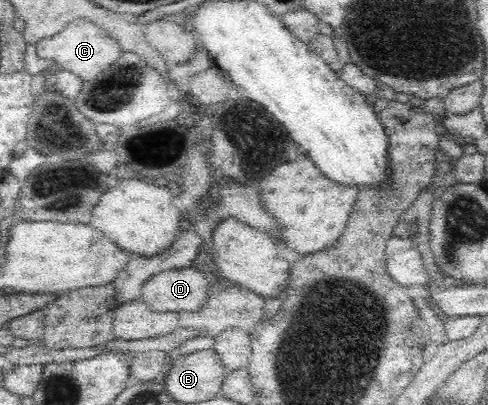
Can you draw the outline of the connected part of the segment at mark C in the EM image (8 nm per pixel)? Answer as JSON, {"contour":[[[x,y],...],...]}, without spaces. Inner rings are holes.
{"contour":[[[84,18],[74,19],[56,35],[40,39],[35,43],[35,48],[38,57],[50,62],[54,70],[72,72],[84,82],[92,81],[106,72],[123,53],[120,44],[106,30]]]}

